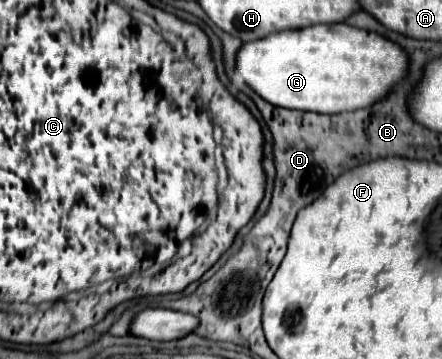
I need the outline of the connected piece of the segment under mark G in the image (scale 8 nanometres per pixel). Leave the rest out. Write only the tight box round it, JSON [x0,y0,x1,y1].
[237,23,409,113]

